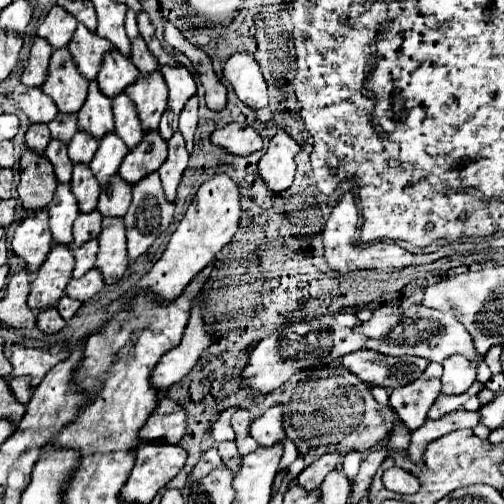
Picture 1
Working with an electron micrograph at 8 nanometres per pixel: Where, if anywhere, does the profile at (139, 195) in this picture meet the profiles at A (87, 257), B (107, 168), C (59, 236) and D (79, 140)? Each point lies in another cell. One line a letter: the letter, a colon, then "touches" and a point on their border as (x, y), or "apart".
A: apart
B: apart
C: apart
D: apart

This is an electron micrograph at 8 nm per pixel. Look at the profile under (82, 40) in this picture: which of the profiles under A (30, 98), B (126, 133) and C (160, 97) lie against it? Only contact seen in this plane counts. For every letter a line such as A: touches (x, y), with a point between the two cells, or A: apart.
A: apart
B: apart
C: apart

